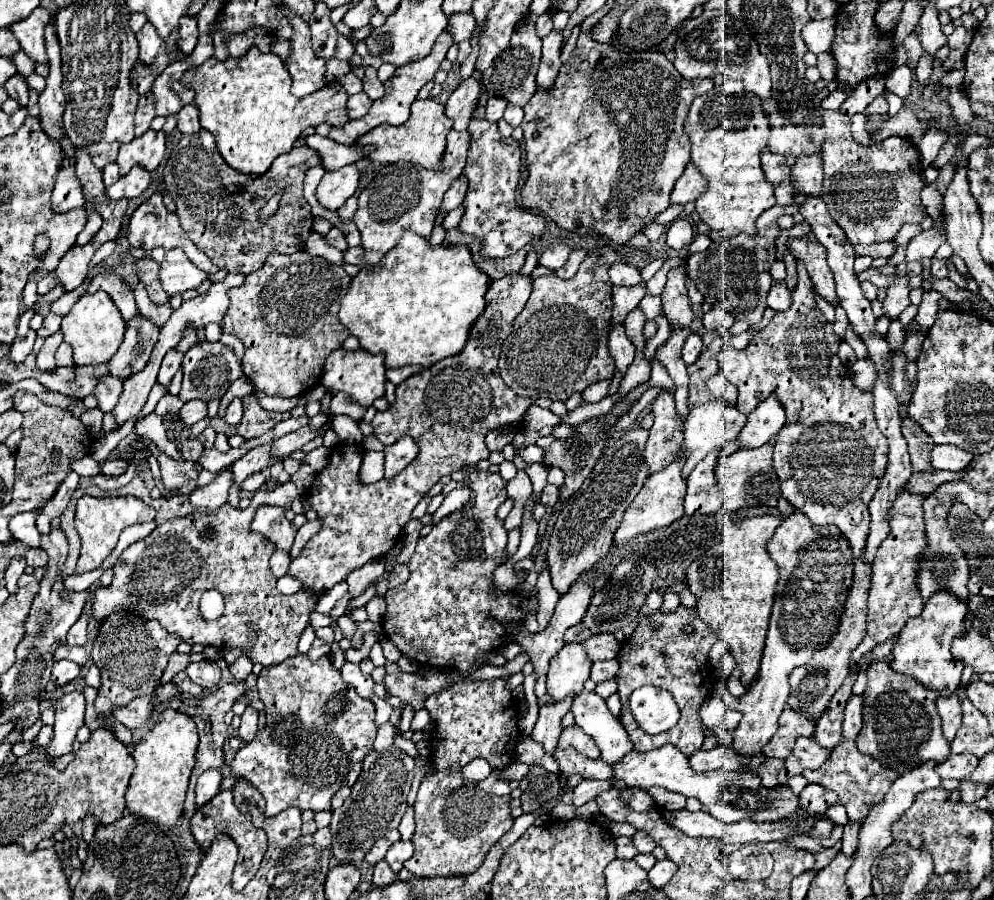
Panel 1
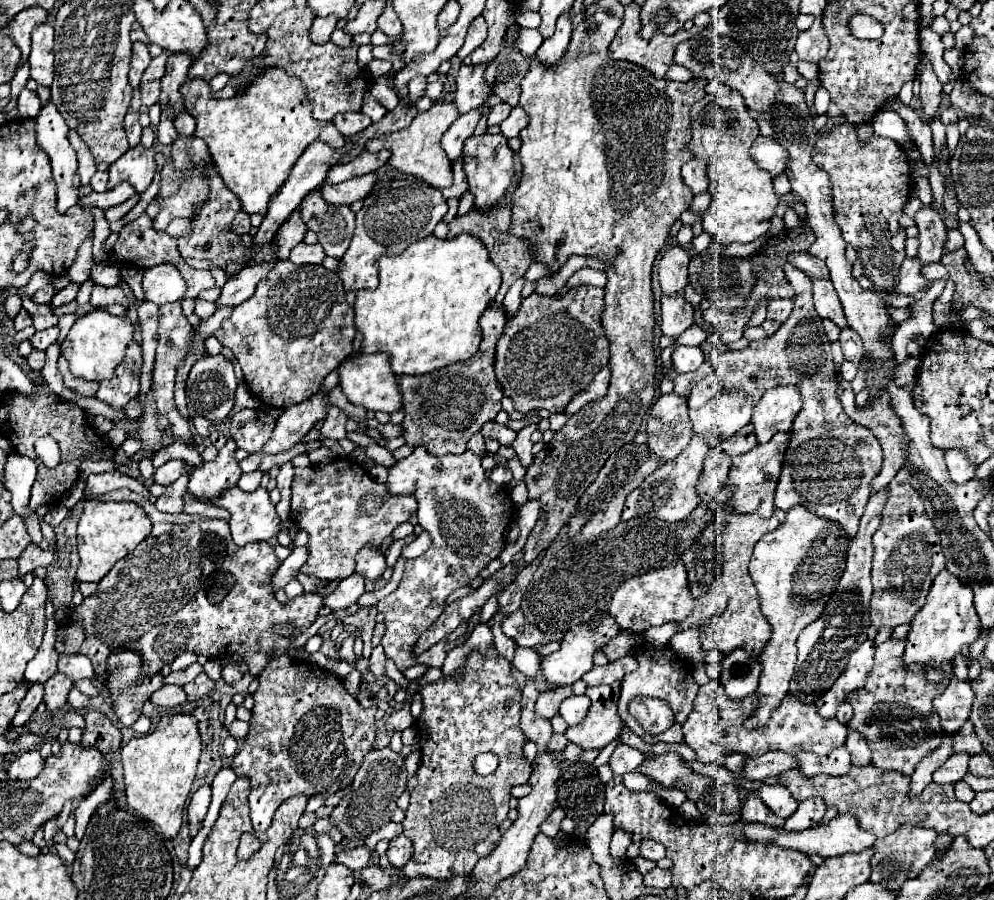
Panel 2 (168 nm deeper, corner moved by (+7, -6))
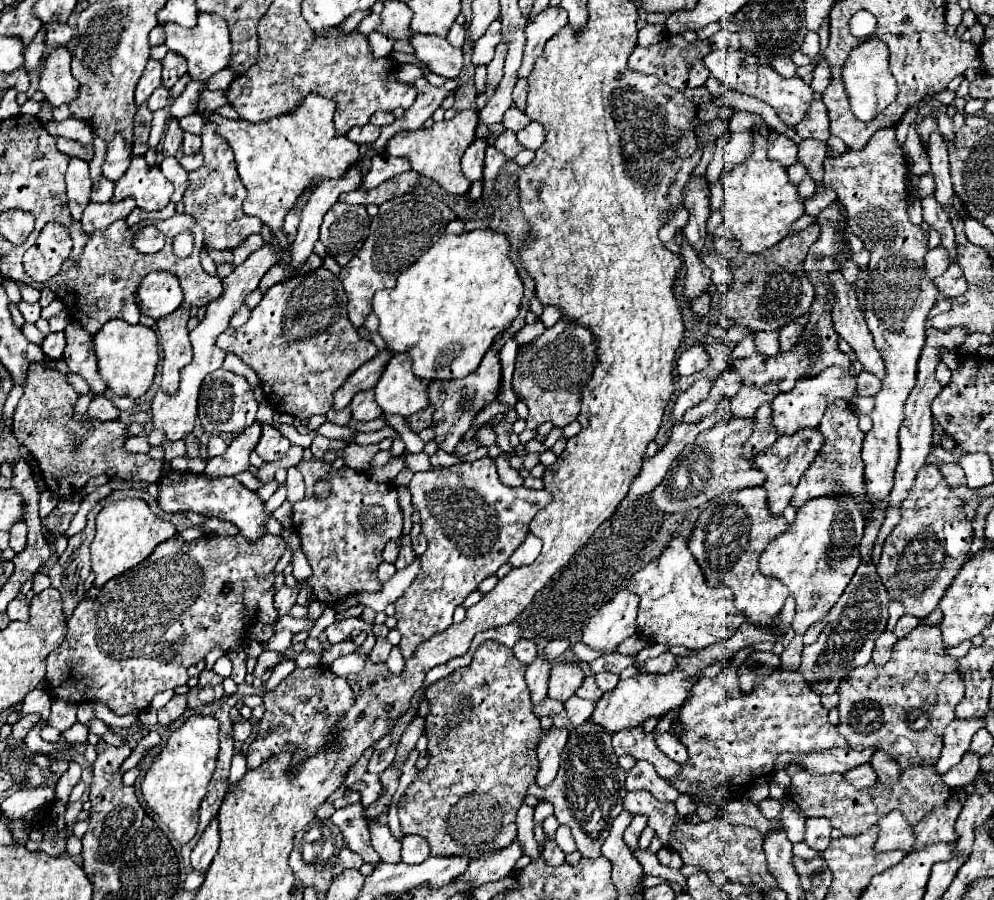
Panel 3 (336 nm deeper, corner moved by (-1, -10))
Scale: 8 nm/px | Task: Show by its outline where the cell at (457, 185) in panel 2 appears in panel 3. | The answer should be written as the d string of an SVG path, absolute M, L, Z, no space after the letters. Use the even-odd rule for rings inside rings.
M476 139L462 157L462 173L468 181L480 181L482 179L482 167L484 167L484 149L486 139Z

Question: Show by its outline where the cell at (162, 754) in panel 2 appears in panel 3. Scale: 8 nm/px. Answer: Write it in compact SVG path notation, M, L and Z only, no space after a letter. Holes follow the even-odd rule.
M192 715L170 737L160 753L152 759L146 771L140 791L146 805L158 815L158 819L172 831L174 839L188 843L198 827L198 807L206 795L208 781L212 779L218 757L218 721L214 717Z

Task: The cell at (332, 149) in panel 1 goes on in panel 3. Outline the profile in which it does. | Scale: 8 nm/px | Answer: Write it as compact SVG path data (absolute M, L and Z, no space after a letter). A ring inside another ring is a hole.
M382 153L382 155L374 155L372 157L372 165L368 169L368 173L364 175L364 181L362 181L362 189L374 189L378 187L382 181L398 175L398 173L404 173L404 171L410 171L410 163L406 157L392 157L388 153Z

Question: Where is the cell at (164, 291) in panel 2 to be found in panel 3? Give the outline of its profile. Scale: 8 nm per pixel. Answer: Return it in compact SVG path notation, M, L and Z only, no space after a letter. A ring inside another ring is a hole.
M154 271L142 279L138 287L138 297L142 301L144 313L152 319L160 319L182 305L184 293L174 275L166 271Z

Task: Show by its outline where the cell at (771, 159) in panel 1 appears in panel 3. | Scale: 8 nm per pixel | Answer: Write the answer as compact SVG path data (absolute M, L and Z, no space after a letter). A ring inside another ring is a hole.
M770 133L768 141L770 141L768 157L772 161L782 163L784 167L790 167L790 165L794 165L798 161L798 147L790 137L778 135L778 133Z

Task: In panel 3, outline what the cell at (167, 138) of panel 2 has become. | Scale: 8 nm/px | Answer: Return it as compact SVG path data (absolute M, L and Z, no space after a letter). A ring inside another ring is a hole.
M164 157L164 161L160 163L160 171L168 177L168 181L174 185L174 193L172 193L172 201L178 203L188 187L188 175L182 169L182 165L176 161L176 157Z

